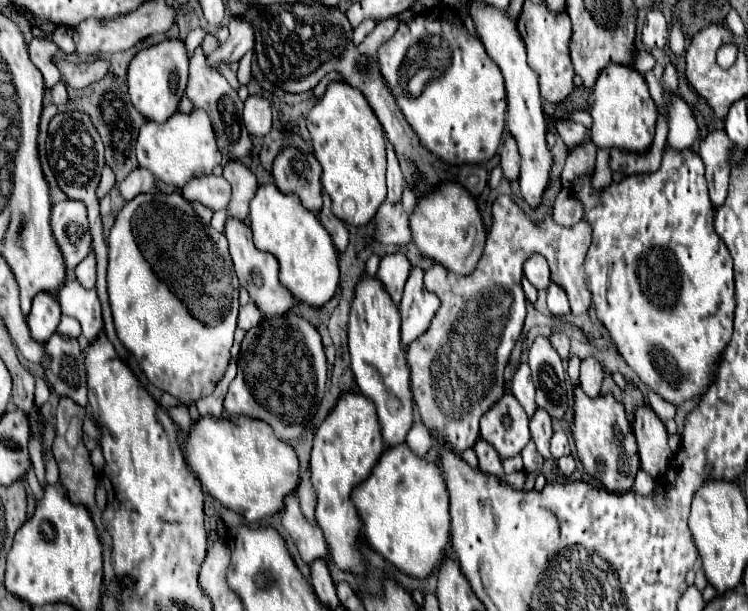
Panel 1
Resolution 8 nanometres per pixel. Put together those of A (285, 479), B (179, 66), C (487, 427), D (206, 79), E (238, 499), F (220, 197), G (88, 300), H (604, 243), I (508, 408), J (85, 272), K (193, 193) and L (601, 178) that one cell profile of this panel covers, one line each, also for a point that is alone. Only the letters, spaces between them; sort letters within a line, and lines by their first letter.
A E
B
C I
D
F K
G
H
J
L

